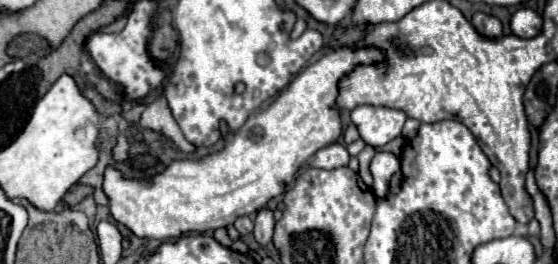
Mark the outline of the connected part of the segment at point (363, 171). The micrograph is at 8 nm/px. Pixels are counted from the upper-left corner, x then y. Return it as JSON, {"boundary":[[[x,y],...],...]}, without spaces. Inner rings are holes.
{"boundary":[[[366,146],[360,154],[358,154],[358,162],[360,162],[360,178],[362,178],[362,182],[366,184],[366,186],[372,186],[372,174],[370,174],[370,160],[372,160],[372,156],[374,156],[376,152],[374,152],[374,148],[372,146]]]}

